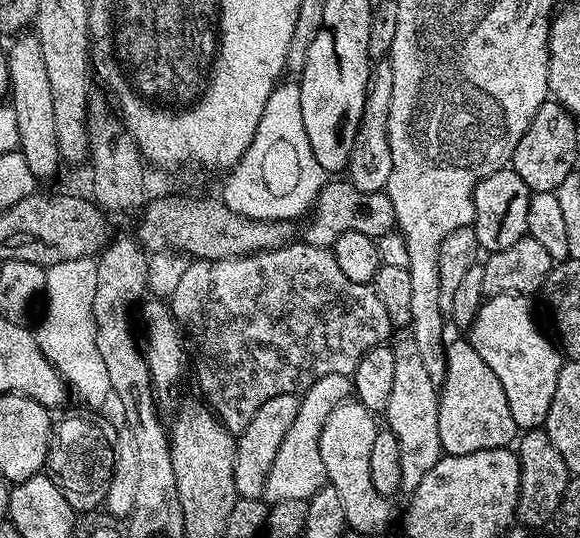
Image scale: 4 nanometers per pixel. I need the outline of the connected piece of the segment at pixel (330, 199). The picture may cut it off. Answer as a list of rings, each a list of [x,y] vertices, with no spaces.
[[[348,180],[327,181],[319,192],[318,198],[313,202],[305,222],[306,231],[303,234],[301,231],[301,241],[307,242],[310,246],[327,248],[333,247],[334,241],[344,232],[364,232],[364,236],[376,240],[380,236],[391,233],[396,226],[392,200],[386,193],[377,190],[371,194],[365,194]]]

